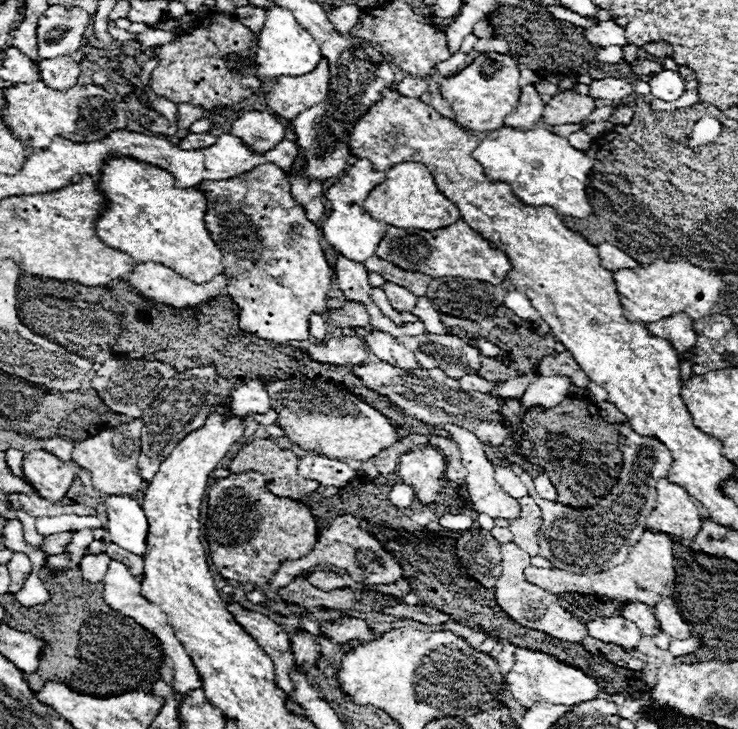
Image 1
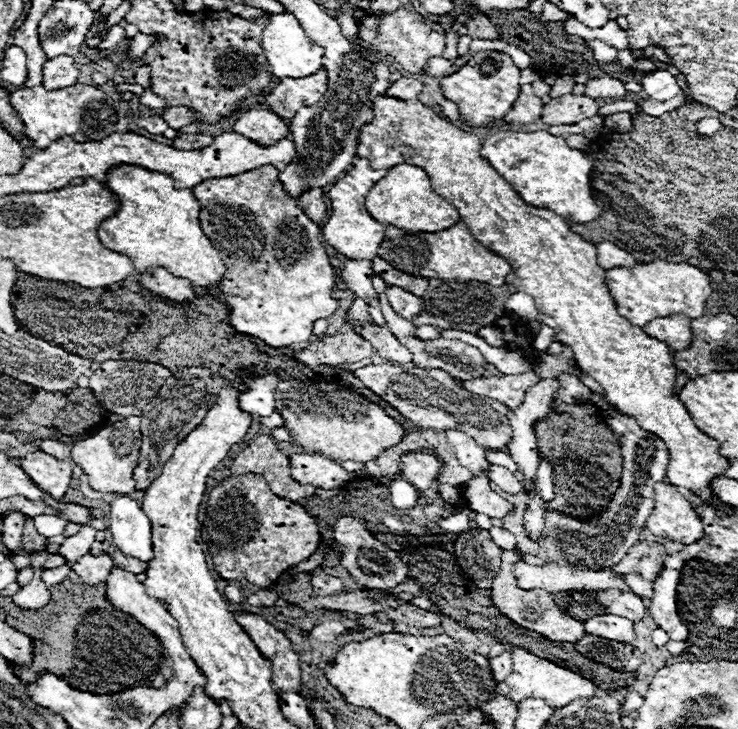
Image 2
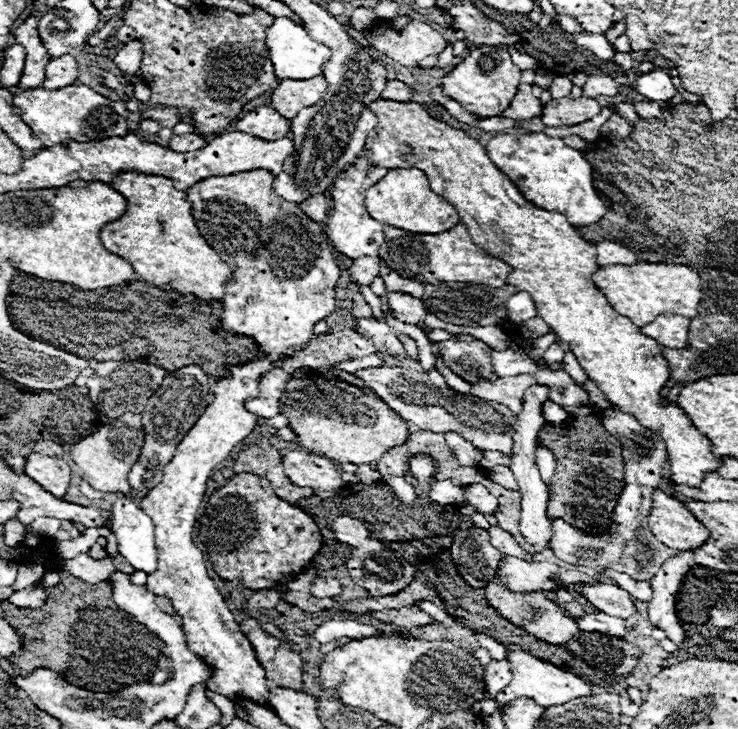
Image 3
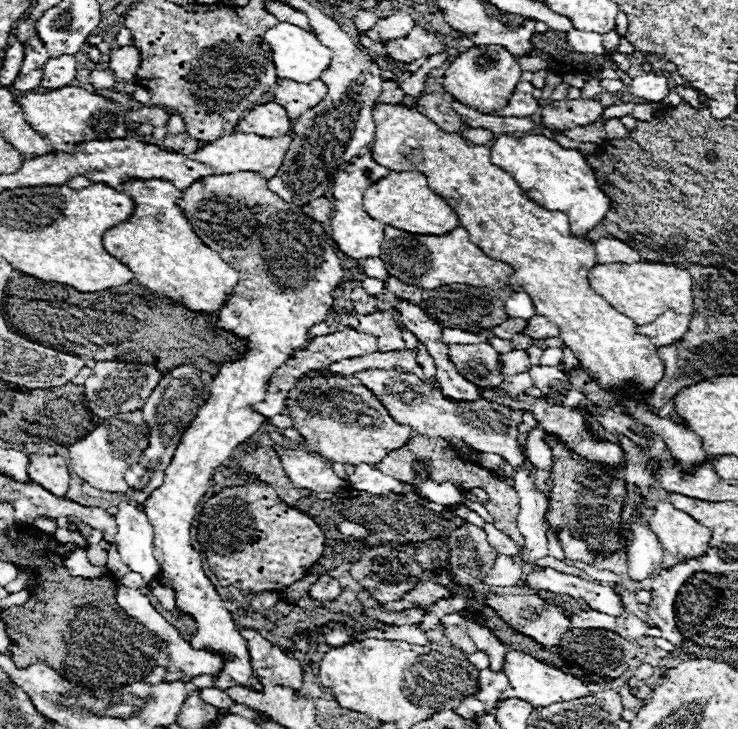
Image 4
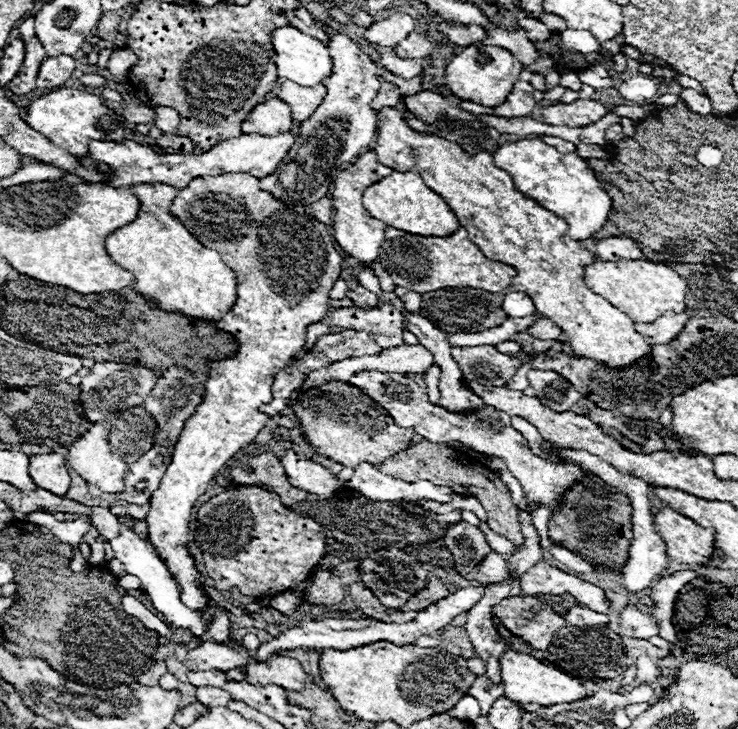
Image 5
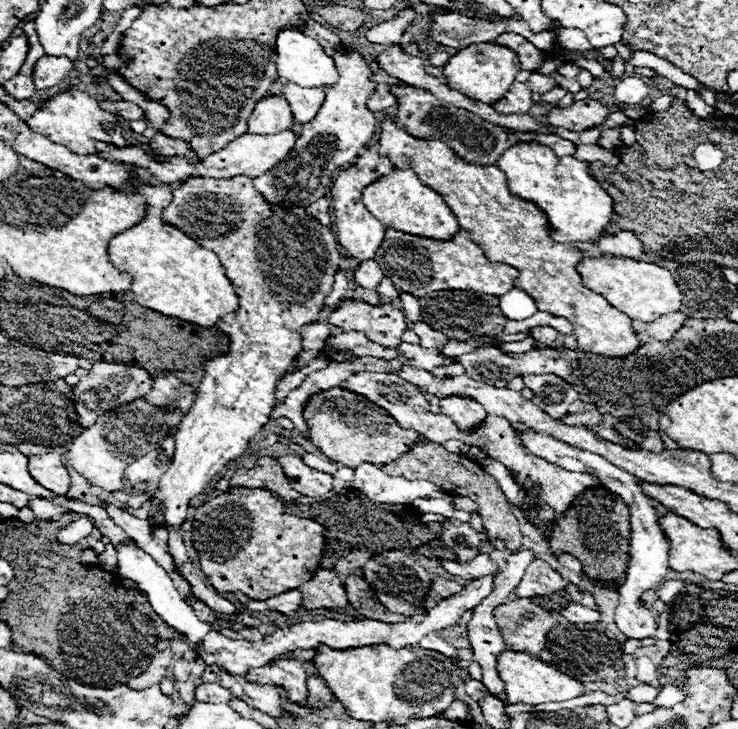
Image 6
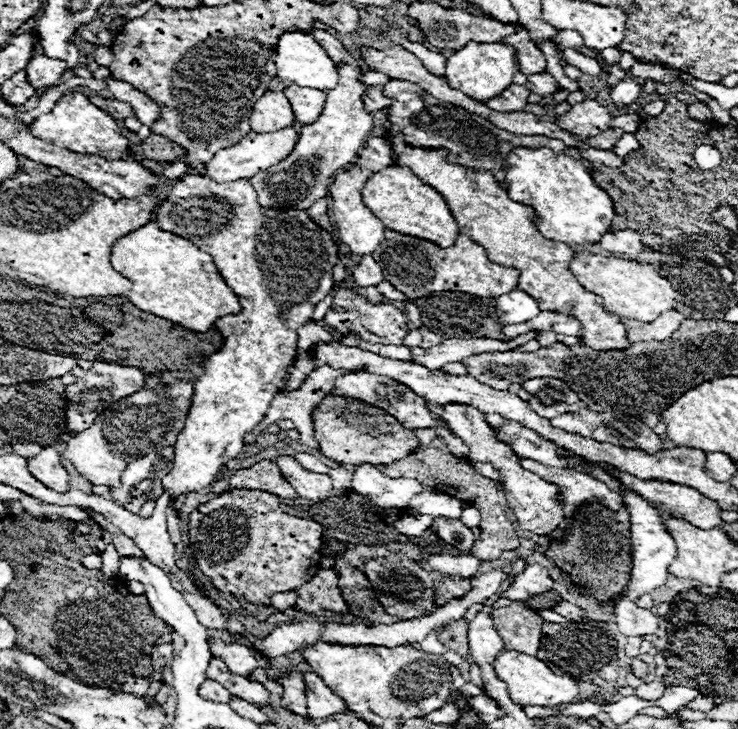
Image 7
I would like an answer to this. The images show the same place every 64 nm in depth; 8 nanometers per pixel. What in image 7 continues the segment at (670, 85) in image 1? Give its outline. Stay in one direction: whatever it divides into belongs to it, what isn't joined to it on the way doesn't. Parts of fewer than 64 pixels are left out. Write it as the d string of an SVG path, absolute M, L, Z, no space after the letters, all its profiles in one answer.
M630 78L630 80L618 82L618 84L612 88L610 98L612 98L614 104L620 106L620 104L632 104L632 102L636 102L640 94L642 94L640 84L638 84L634 78Z

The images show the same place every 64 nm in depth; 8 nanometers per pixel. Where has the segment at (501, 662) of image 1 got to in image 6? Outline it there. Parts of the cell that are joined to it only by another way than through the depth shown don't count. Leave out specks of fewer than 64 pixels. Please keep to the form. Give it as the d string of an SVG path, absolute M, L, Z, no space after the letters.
M468 680L466 692L468 692L468 696L472 696L476 702L478 702L482 696L488 696L488 694L490 694L490 692L486 692L486 686L482 686L478 680Z

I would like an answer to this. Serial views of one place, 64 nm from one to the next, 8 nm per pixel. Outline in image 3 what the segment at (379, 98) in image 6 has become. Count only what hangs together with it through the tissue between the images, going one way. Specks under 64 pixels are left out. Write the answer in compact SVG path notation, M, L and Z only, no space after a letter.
M388 80L384 92L382 92L382 100L394 100L394 102L408 102L412 96L412 88L406 86L400 80Z

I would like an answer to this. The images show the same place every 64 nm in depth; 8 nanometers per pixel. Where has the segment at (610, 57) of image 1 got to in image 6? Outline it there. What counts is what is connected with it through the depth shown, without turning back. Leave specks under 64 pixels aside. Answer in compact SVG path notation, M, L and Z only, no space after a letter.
M560 28L560 30L556 30L554 32L554 40L564 50L578 50L578 52L592 50L592 44L584 36L584 32L576 30L576 28Z

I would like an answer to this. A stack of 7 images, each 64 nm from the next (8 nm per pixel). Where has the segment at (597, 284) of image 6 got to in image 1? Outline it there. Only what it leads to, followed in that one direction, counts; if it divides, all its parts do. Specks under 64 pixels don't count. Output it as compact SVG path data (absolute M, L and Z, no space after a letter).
M654 260L652 264L638 268L622 268L618 272L612 272L612 280L616 284L624 316L630 322L640 324L656 322L678 312L688 314L692 320L708 316L712 312L712 306L718 302L718 294L722 288L720 276L712 270L702 270L690 262L664 260Z

